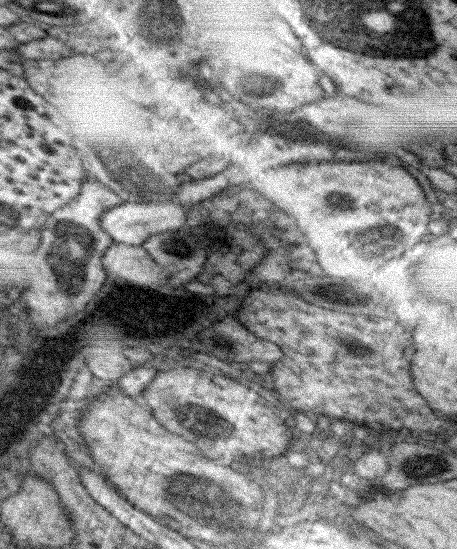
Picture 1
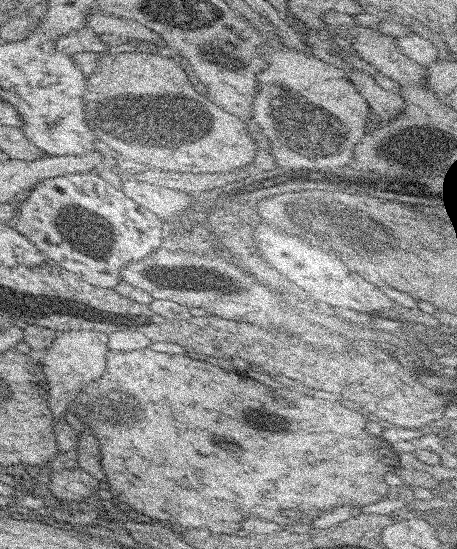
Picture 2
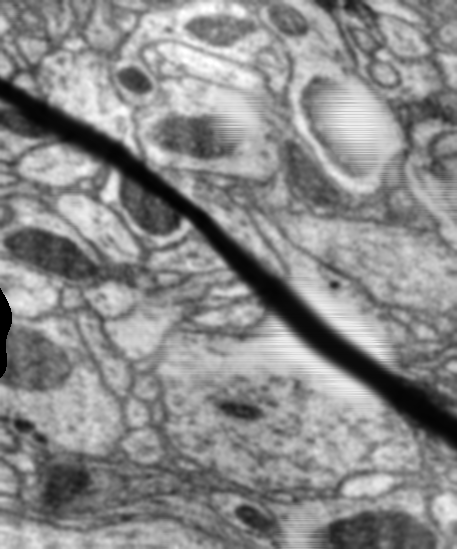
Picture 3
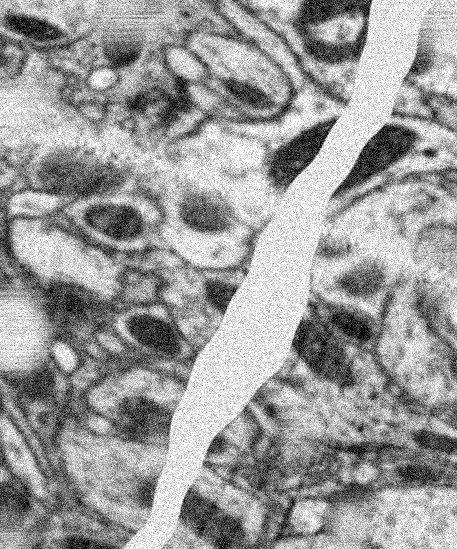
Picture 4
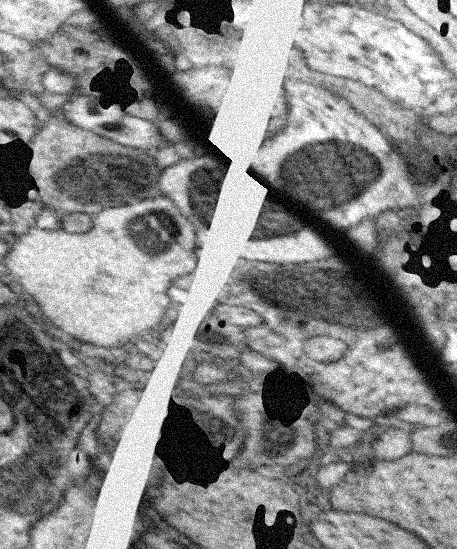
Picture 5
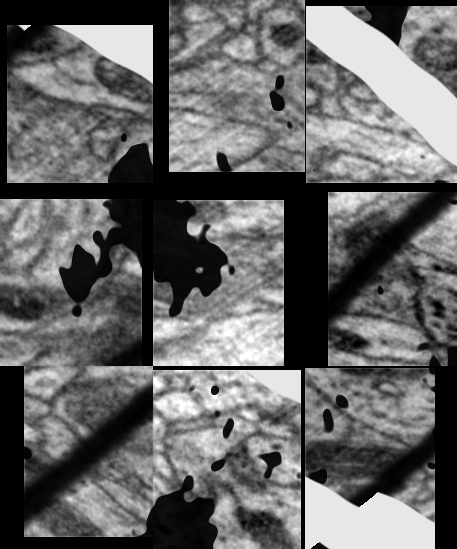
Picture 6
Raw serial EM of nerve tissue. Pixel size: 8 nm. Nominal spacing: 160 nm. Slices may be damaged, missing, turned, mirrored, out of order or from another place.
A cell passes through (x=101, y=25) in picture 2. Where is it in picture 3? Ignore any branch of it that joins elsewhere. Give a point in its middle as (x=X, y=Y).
(x=200, y=65)

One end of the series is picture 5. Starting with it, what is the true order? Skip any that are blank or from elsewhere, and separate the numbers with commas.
5, 4, 1, 6, 3, 2

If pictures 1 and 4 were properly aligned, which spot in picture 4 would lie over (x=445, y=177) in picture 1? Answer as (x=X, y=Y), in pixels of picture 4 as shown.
(x=438, y=192)

